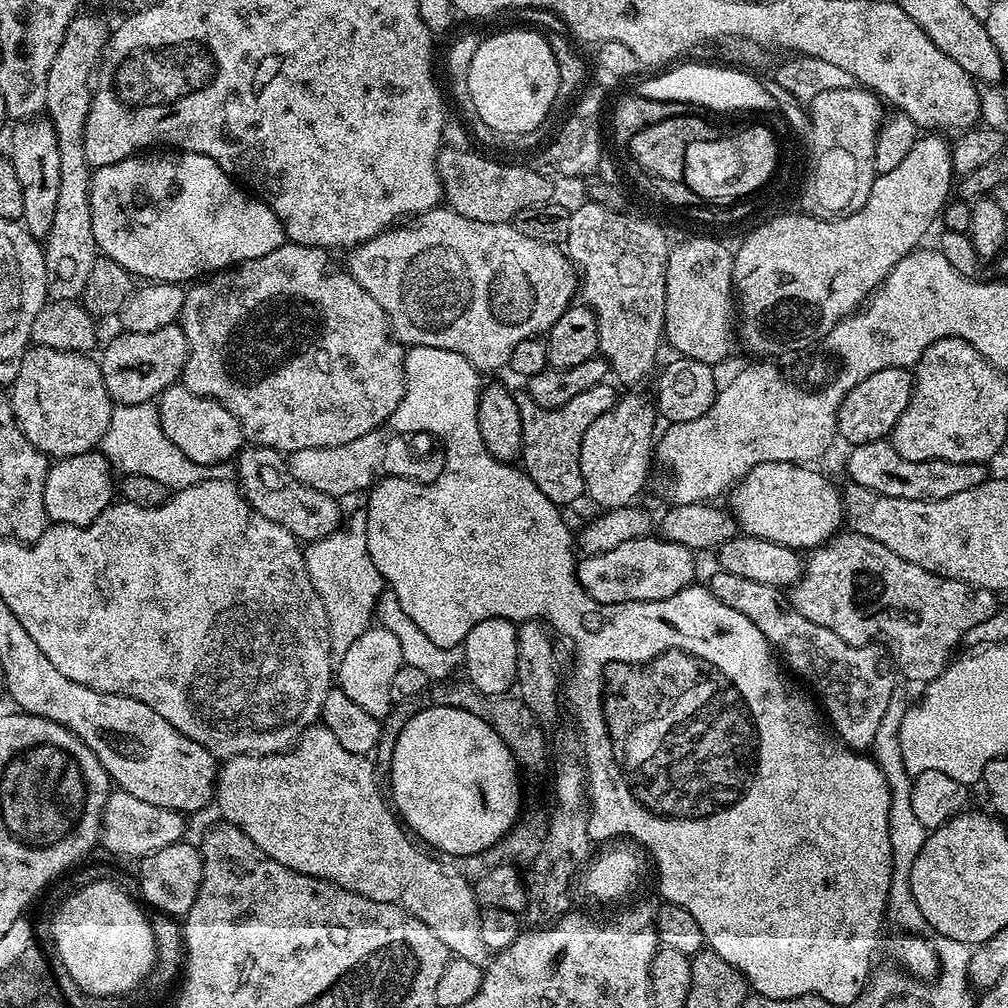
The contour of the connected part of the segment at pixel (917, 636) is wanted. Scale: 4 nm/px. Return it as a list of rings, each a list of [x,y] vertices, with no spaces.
[[[851,530],[844,531],[831,541],[830,546],[821,546],[811,553],[812,561],[807,561],[800,583],[793,584],[790,589],[792,607],[798,610],[798,614],[802,614],[802,618],[810,618],[810,622],[818,622],[818,626],[834,630],[842,642],[879,642],[887,646],[901,677],[922,682],[938,678],[953,659],[952,648],[961,647],[965,634],[974,630],[974,626],[986,622],[986,618],[990,618],[996,611],[997,597],[985,588],[975,588],[961,580],[951,580],[927,572],[914,562],[906,562],[906,558],[894,554],[869,536]]]

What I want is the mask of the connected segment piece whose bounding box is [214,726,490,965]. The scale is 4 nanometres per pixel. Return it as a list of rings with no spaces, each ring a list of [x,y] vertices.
[[[317,726],[317,728],[306,729],[304,736],[302,732],[294,747],[289,751],[271,752],[265,756],[227,757],[223,761],[222,767],[219,769],[216,777],[214,804],[215,807],[220,807],[220,812],[224,815],[221,817],[227,823],[234,825],[236,828],[241,828],[252,839],[254,846],[258,846],[267,856],[274,858],[274,862],[282,862],[282,866],[286,866],[290,870],[301,872],[307,876],[316,876],[319,880],[330,880],[333,884],[338,885],[338,887],[362,894],[374,902],[386,902],[387,904],[396,904],[400,908],[405,908],[411,916],[418,918],[426,926],[430,926],[430,930],[434,930],[434,935],[438,937],[438,942],[445,944],[448,947],[449,953],[455,959],[483,965],[489,959],[490,949],[486,946],[486,942],[482,942],[482,926],[480,925],[480,913],[482,909],[476,903],[476,893],[473,885],[463,875],[460,877],[455,876],[452,872],[447,872],[435,860],[435,858],[437,859],[435,855],[429,854],[423,847],[420,847],[421,849],[415,848],[408,841],[409,833],[402,827],[401,821],[398,819],[397,813],[390,807],[385,793],[384,796],[380,793],[379,783],[381,784],[381,781],[376,775],[373,761],[368,756],[350,754],[350,750],[345,750],[342,747],[342,742],[338,742],[338,738],[329,728]]]

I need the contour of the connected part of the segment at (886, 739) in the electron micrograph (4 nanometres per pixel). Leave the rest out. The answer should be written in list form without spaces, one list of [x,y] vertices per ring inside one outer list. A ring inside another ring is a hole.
[[[897,690],[892,693],[890,706],[886,706],[886,714],[882,714],[882,722],[874,733],[874,742],[870,749],[872,759],[882,770],[882,774],[890,786],[890,798],[892,799],[890,802],[890,838],[896,842],[892,846],[892,883],[896,886],[907,885],[910,870],[914,870],[914,858],[918,858],[926,835],[926,829],[922,826],[922,822],[918,822],[917,816],[914,815],[914,809],[910,802],[913,775],[907,772],[906,762],[903,761],[900,727],[910,704],[909,701],[904,701],[902,692]]]

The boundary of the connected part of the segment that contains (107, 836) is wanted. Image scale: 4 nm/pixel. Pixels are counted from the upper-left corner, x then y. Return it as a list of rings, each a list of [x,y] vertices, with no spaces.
[[[113,790],[108,793],[104,814],[100,817],[99,843],[102,848],[104,844],[105,850],[116,856],[143,858],[171,844],[181,843],[185,839],[184,820],[185,813],[162,806],[150,806],[150,802],[134,798],[134,794]]]

